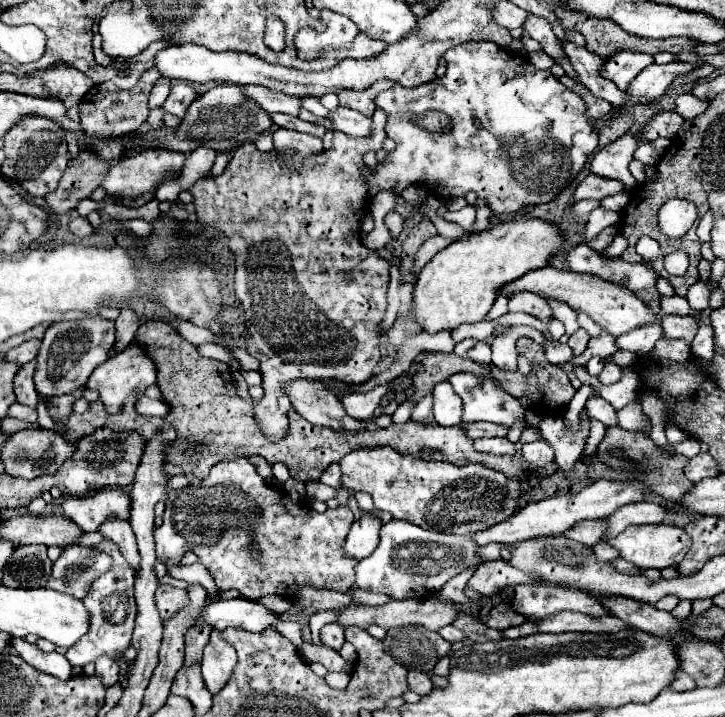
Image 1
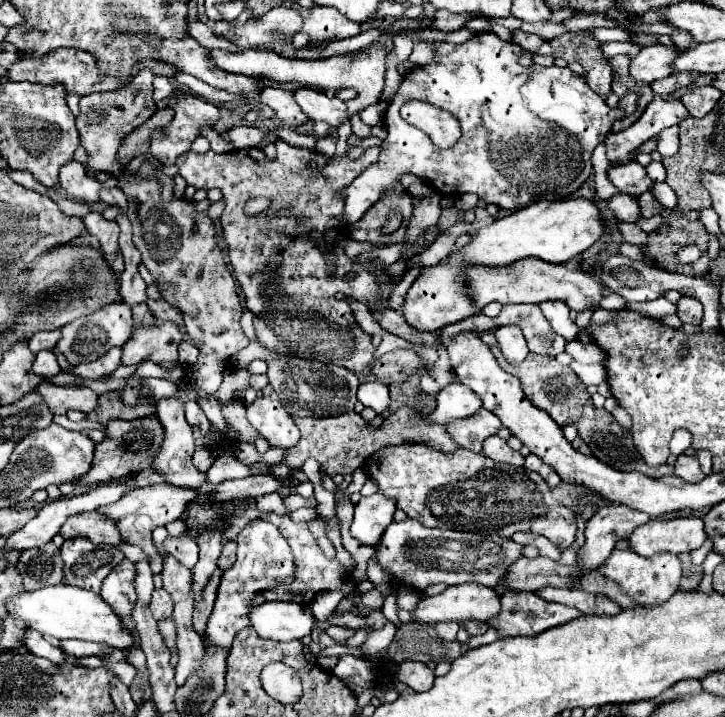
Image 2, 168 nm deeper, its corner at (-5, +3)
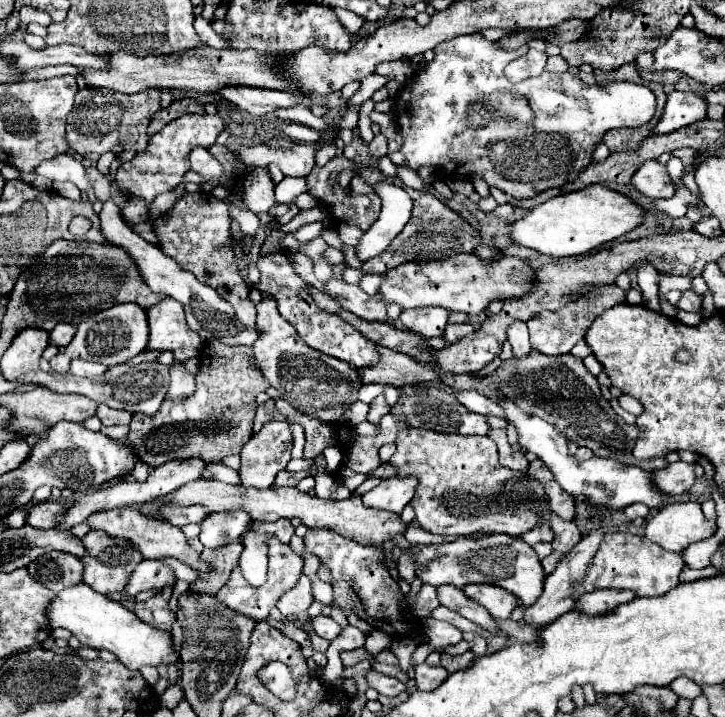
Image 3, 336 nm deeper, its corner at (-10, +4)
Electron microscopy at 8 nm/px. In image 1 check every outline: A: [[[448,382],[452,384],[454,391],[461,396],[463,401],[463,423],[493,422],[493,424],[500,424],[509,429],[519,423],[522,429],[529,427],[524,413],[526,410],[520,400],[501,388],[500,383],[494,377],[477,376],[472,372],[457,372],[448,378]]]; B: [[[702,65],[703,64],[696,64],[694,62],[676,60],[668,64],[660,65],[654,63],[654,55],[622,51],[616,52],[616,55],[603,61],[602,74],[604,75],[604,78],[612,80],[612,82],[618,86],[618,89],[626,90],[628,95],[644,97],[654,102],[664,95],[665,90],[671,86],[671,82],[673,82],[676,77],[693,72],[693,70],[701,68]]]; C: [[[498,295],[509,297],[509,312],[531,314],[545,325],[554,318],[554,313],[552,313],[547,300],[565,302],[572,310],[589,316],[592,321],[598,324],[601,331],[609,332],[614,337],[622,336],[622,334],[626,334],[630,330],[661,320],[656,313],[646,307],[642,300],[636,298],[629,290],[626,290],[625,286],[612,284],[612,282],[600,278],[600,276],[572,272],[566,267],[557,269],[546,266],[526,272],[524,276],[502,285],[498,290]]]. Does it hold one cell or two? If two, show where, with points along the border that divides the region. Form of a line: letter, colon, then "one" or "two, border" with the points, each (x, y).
A: one
B: two, border (653, 63), (647, 65), (630, 82), (626, 90)
C: two, border (509, 297), (519, 291), (532, 291), (541, 295), (546, 300)

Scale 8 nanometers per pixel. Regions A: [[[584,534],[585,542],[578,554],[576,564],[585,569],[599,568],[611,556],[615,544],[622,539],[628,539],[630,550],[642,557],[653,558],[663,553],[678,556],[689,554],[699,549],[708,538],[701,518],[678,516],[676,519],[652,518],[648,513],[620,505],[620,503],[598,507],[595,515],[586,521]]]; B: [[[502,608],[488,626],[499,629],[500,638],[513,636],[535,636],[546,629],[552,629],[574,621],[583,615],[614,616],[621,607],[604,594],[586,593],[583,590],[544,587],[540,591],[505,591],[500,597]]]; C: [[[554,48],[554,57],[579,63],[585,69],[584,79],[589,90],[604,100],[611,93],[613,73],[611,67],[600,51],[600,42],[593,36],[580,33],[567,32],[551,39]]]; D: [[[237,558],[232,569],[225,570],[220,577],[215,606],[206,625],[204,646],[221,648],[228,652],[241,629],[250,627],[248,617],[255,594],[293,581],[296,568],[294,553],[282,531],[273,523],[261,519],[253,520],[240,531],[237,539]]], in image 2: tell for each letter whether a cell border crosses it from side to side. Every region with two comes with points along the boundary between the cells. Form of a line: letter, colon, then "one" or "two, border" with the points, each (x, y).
A: two, border (652, 518), (639, 525), (628, 538)
B: two, border (536, 592), (545, 600), (573, 606), (583, 614)
C: one
D: one

